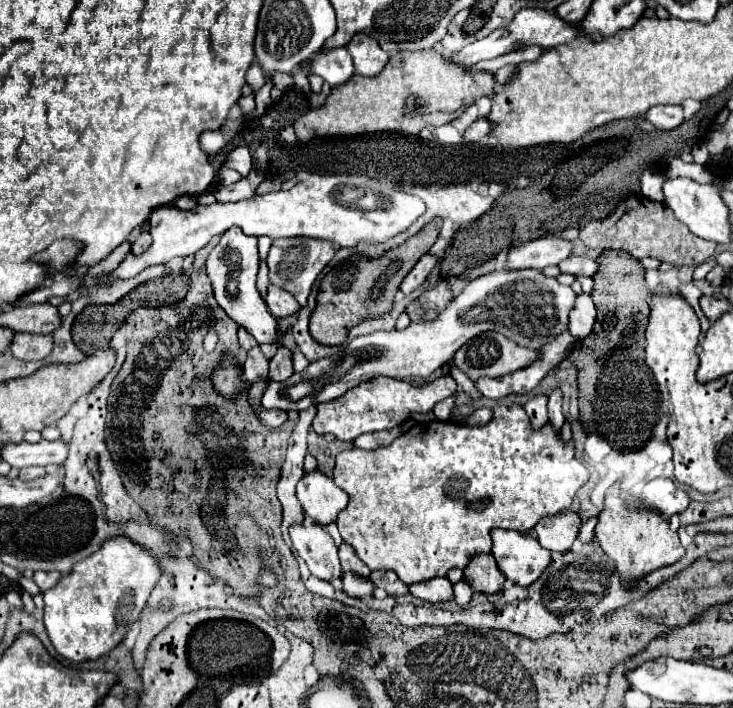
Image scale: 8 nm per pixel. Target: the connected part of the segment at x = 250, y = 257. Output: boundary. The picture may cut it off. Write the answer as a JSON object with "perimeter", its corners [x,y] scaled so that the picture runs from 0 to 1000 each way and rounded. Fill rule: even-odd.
{"perimeter":[[[312,322],[304,333],[296,350],[285,359],[282,364],[282,387],[291,398],[293,421],[299,432],[326,458],[334,460],[345,477],[353,486],[375,486],[381,483],[378,477],[378,455],[367,435],[362,432],[348,395],[351,395],[351,381],[353,381],[353,362],[351,362],[351,336],[337,333],[329,328],[329,322]]]}

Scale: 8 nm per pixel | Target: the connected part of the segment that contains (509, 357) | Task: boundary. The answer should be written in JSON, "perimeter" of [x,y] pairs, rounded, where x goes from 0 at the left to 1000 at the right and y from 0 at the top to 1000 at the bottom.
{"perimeter":[[[659,469],[653,475],[648,475],[645,480],[640,480],[634,489],[629,489],[621,503],[618,503],[618,514],[632,523],[645,540],[656,531],[673,531],[673,534],[681,534],[681,531],[689,531],[689,528],[697,528],[703,523],[711,523],[714,517],[724,517],[730,508],[735,508],[735,497],[733,494],[722,494],[722,492],[714,492],[708,486],[703,486],[700,480],[689,477],[686,472],[681,469]]]}

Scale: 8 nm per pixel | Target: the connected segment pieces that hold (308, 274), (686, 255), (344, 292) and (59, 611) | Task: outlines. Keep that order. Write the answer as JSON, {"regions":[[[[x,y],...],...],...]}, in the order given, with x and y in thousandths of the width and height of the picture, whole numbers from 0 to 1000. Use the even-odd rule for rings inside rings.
{"regions":[[[[383,336],[383,339],[375,339],[370,353],[367,353],[367,362],[364,362],[367,395],[372,404],[381,404],[381,407],[397,412],[408,424],[408,429],[416,432],[432,390],[449,373],[449,367],[454,362],[457,362],[457,347],[443,342],[443,339],[427,339],[427,336]]],[[[861,277],[844,285],[842,294],[825,311],[804,314],[790,328],[790,336],[801,350],[855,353],[869,367],[877,362],[888,362],[918,376],[954,376],[975,356],[975,342],[965,342],[940,328],[937,319],[918,305],[918,297],[913,297],[913,291],[891,285],[877,277]]],[[[593,308],[585,319],[580,319],[572,331],[558,336],[550,347],[525,356],[520,364],[501,367],[495,362],[479,362],[476,367],[460,373],[438,398],[435,415],[432,415],[432,435],[424,444],[422,469],[430,483],[441,489],[465,489],[473,480],[473,472],[482,460],[487,460],[495,452],[514,449],[520,444],[533,441],[536,421],[550,398],[550,393],[558,387],[558,381],[572,370],[577,359],[585,356],[585,350],[593,345],[602,322],[602,308]]],[[[171,757],[146,763],[130,782],[105,794],[100,799],[100,808],[86,814],[75,831],[59,836],[59,847],[61,847],[59,879],[61,879],[64,895],[67,895],[75,918],[97,935],[132,932],[132,929],[143,927],[146,921],[151,921],[171,901],[171,895],[176,893],[181,879],[190,873],[190,867],[206,839],[206,831],[211,828],[217,814],[220,814],[217,799],[198,774],[192,774],[190,768],[181,768]]]]}

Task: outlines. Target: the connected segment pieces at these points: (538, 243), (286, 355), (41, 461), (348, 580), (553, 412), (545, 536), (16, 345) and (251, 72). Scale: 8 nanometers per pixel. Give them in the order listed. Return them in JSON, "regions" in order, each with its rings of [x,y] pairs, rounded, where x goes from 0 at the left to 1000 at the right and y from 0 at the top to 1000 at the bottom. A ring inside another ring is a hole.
{"regions":[[[[733,336],[694,353],[697,379],[744,379],[771,367],[782,345],[771,336]]],[[[381,489],[372,507],[367,508],[367,537],[386,540],[400,530],[400,500],[389,489]]],[[[83,619],[56,621],[50,627],[40,627],[40,624],[15,627],[12,624],[1,636],[1,650],[12,653],[18,661],[86,655],[91,650],[91,627]]],[[[468,811],[465,816],[468,822],[468,833],[482,842],[482,845],[506,845],[509,842],[509,822],[503,822],[503,816],[492,816],[487,811]]],[[[754,551],[749,556],[749,599],[763,610],[771,599],[771,588],[768,588],[768,579],[765,579],[765,554],[763,551]]],[[[771,720],[760,729],[738,732],[738,737],[727,749],[741,774],[754,777],[754,780],[774,780],[782,763],[787,760],[790,743],[793,743],[790,726]]],[[[26,469],[18,477],[15,500],[26,508],[59,508],[72,494],[72,475],[70,472],[34,472]]],[[[345,88],[342,96],[337,99],[337,116],[342,119],[345,130],[351,130],[362,119],[362,107],[356,105],[356,93],[351,93],[351,88]]]]}

